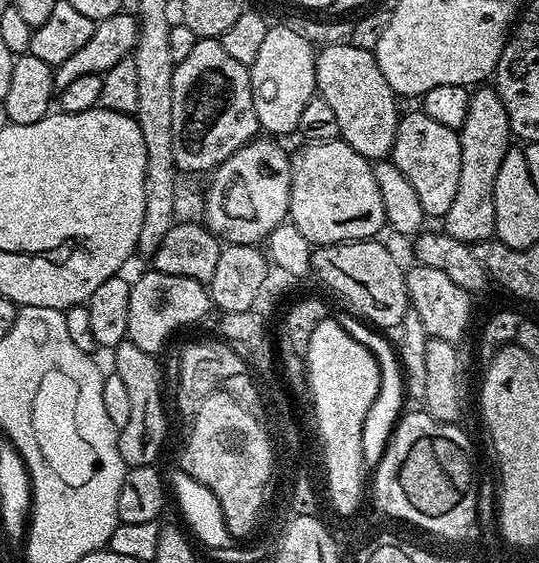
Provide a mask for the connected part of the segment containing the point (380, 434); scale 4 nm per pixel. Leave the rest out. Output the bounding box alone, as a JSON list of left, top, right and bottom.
[336,310,405,464]

